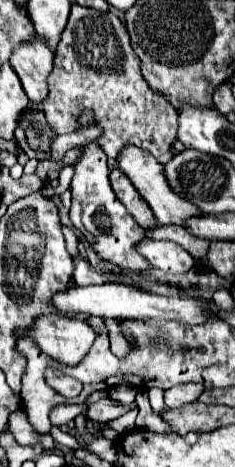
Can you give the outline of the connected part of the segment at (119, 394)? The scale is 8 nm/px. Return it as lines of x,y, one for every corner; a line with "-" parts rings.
115,385
113,389
107,391
107,395
109,395
113,401
121,403
121,405
129,405
129,403
135,401
137,387
133,387
133,385

